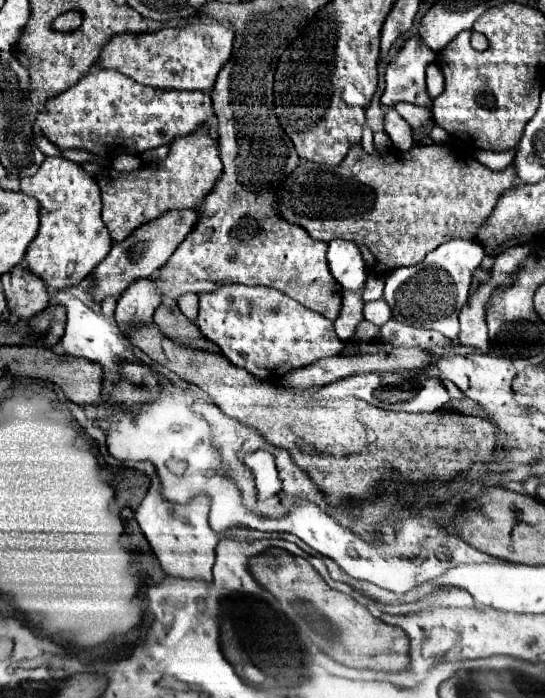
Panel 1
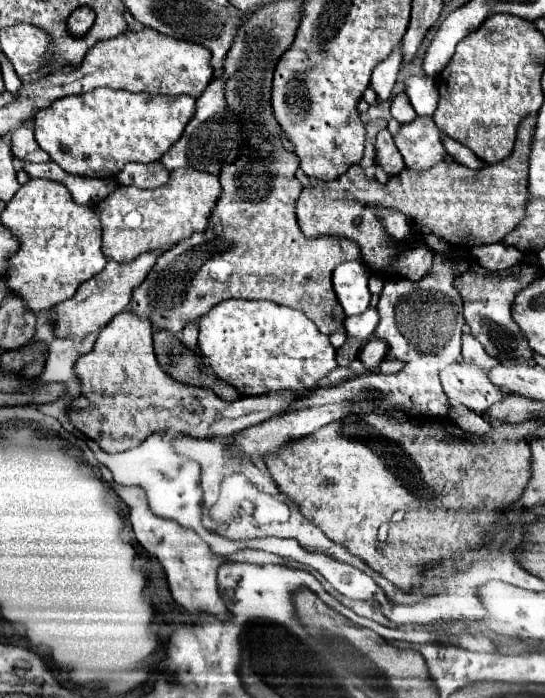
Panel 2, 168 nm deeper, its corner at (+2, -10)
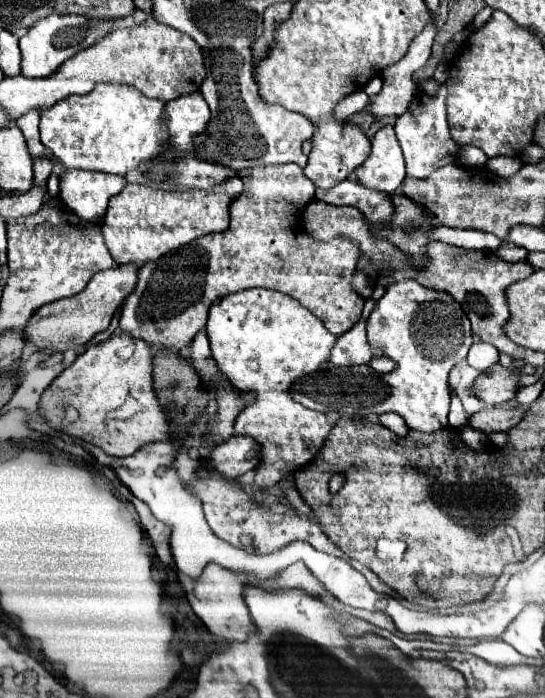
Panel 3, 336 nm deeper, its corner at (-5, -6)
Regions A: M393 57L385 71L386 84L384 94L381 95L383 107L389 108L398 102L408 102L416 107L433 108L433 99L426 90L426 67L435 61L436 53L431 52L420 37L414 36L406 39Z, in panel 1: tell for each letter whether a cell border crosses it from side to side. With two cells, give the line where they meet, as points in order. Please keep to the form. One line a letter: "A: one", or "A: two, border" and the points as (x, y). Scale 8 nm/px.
A: one

